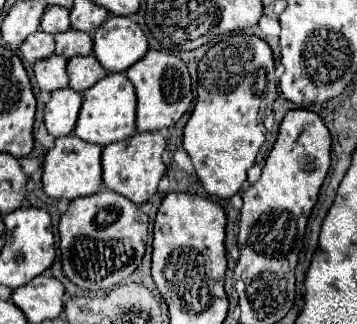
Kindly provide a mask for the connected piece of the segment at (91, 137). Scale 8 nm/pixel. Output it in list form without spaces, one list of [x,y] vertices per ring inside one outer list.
[[[107,74],[95,86],[83,92],[83,106],[79,112],[75,134],[85,142],[93,142],[99,146],[107,146],[109,142],[119,142],[131,138],[135,128],[135,88],[125,74]]]

